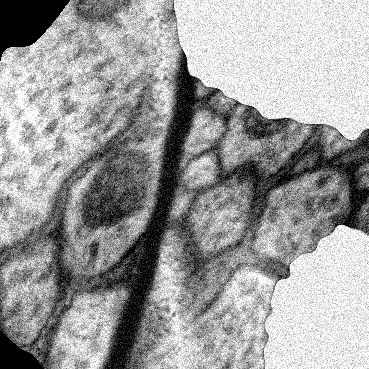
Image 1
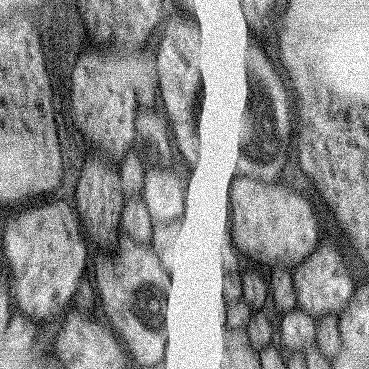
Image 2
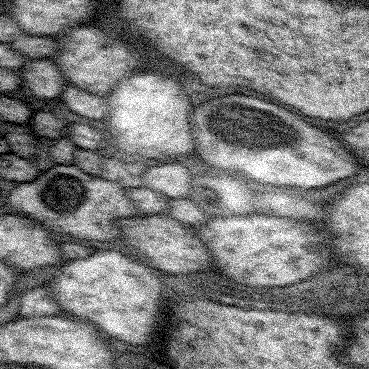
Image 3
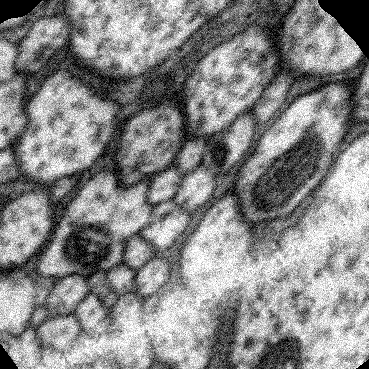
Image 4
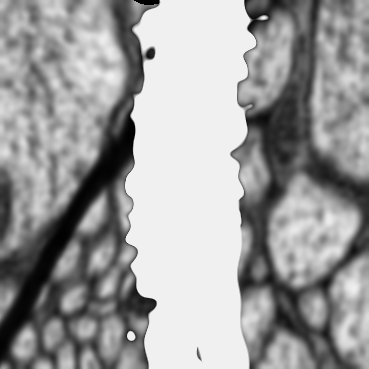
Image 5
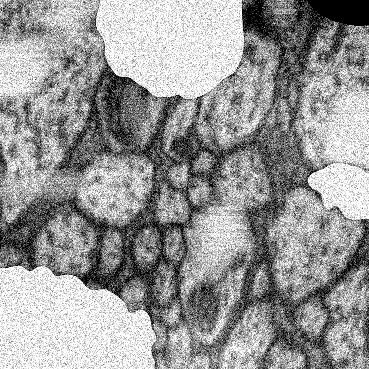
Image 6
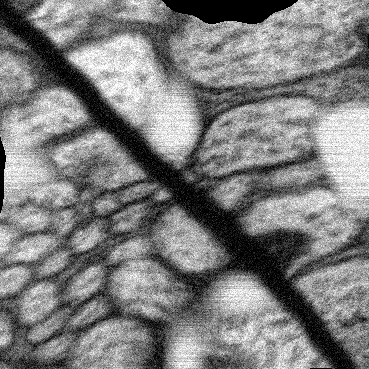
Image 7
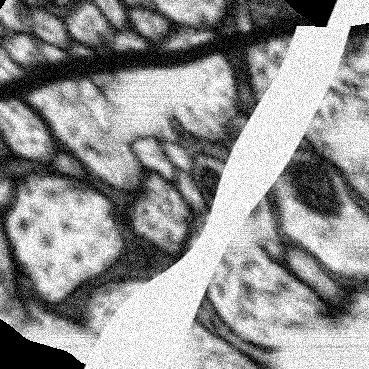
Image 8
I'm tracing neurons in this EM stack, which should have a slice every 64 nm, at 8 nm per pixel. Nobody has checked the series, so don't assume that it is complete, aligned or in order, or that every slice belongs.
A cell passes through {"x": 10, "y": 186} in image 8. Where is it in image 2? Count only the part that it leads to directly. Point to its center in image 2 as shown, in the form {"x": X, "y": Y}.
{"x": 19, "y": 333}

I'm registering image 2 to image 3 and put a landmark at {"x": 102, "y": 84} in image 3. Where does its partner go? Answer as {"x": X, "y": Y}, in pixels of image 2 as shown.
{"x": 303, "y": 268}

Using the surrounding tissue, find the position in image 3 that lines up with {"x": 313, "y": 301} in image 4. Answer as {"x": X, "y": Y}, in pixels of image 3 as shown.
{"x": 226, "y": 6}

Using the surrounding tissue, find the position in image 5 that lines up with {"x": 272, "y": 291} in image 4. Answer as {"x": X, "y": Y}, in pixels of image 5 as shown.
{"x": 50, "y": 178}

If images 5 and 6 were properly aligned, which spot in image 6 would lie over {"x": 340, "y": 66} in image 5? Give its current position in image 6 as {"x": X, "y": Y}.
{"x": 333, "y": 91}

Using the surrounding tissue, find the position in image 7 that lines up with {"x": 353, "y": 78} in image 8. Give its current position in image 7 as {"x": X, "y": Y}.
{"x": 282, "y": 330}

